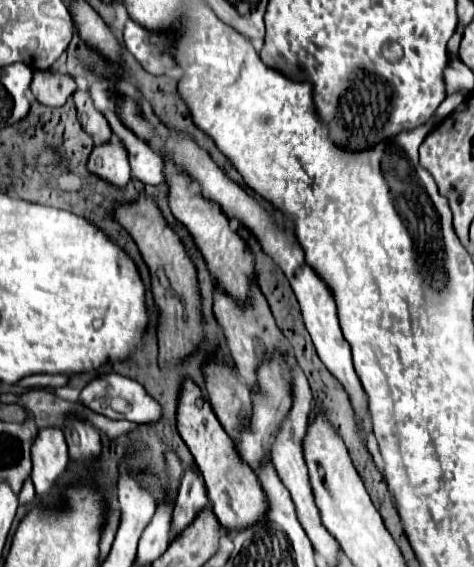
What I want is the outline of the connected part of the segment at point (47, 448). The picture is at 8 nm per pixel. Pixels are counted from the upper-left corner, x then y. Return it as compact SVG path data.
M45 427L37 431L37 439L31 445L31 461L31 479L35 483L37 495L51 495L53 485L65 473L69 463L67 443L59 427Z

